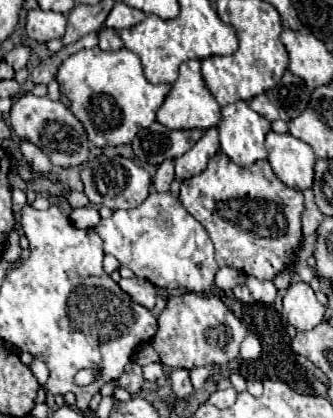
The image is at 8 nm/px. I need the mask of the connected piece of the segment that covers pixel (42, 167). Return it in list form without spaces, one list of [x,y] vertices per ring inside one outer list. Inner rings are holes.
[[[19,141],[19,149],[21,149],[25,161],[31,165],[33,171],[45,175],[45,173],[49,173],[49,171],[53,169],[53,165],[51,165],[51,161],[47,159],[47,155],[45,155],[39,147],[31,145],[31,141]]]

